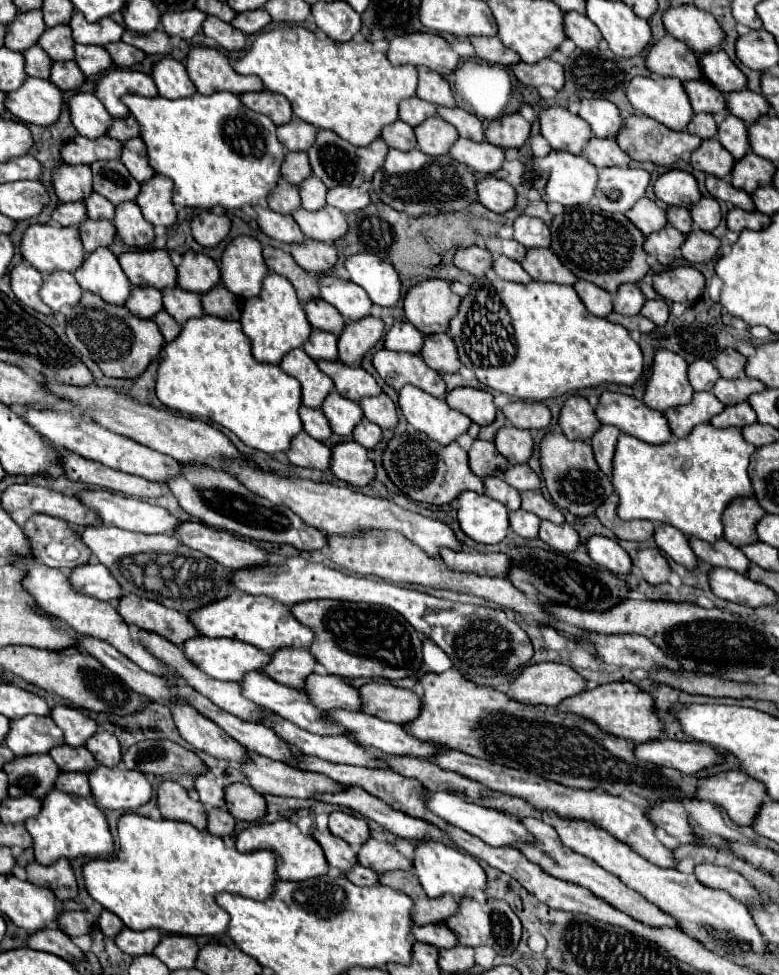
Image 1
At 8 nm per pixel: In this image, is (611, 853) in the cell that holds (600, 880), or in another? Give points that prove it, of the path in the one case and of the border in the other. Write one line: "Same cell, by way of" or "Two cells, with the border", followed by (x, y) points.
Two cells, with the border (582, 854), (584, 857), (595, 861), (608, 873), (613, 873), (616, 877), (619, 877), (620, 881), (623, 881), (628, 887)

